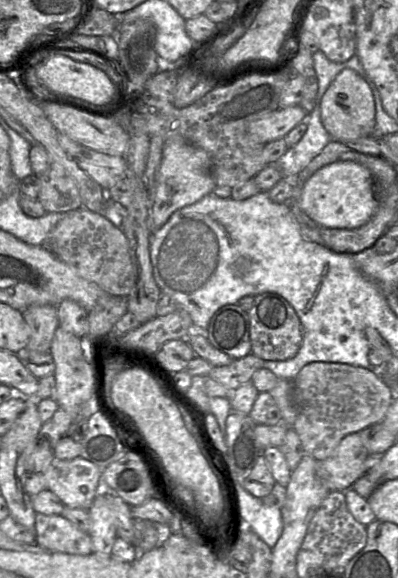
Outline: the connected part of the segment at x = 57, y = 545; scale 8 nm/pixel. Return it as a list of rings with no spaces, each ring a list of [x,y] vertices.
[[[35,515],[36,542],[46,549],[77,555],[93,553],[90,535],[60,515]]]

